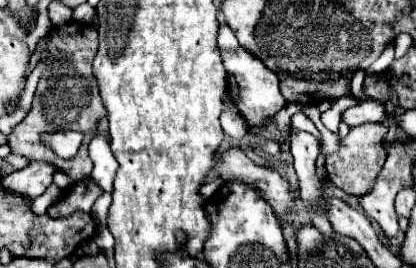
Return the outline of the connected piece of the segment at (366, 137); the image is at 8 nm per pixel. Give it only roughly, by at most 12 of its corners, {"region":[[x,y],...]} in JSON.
{"region":[[360,124],[326,156],[328,180],[366,194],[386,162],[384,124]]}

